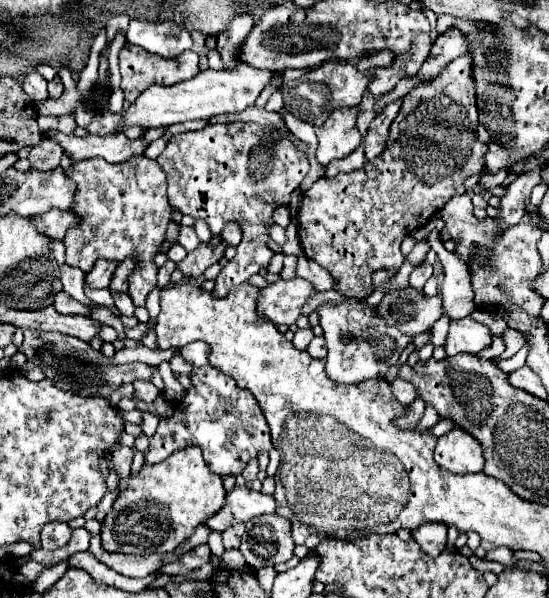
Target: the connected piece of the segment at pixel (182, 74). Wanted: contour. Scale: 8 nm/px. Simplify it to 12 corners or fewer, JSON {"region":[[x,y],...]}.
{"region":[[126,42],[122,90],[134,102],[150,82],[176,84],[198,74],[198,54],[162,58]]}

